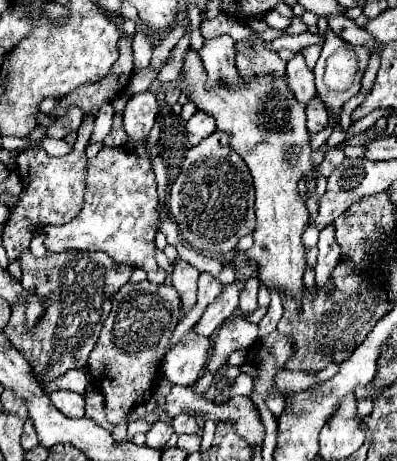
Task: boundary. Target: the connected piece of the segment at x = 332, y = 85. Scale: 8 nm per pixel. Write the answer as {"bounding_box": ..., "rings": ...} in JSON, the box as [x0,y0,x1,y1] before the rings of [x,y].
{"bounding_box":[312,28,370,148],"rings":[[[330,28],[326,32],[326,40],[324,40],[324,46],[322,46],[322,54],[316,62],[316,68],[314,68],[314,76],[316,76],[316,96],[324,102],[324,108],[328,112],[328,128],[324,128],[324,132],[316,132],[316,136],[312,136],[312,148],[322,148],[326,144],[326,140],[330,138],[334,126],[336,126],[336,118],[340,116],[340,110],[342,106],[352,98],[356,96],[356,92],[360,90],[360,80],[364,76],[364,70],[368,66],[368,60],[370,60],[370,54],[368,54],[368,48],[352,48],[348,42],[340,40]]]}

